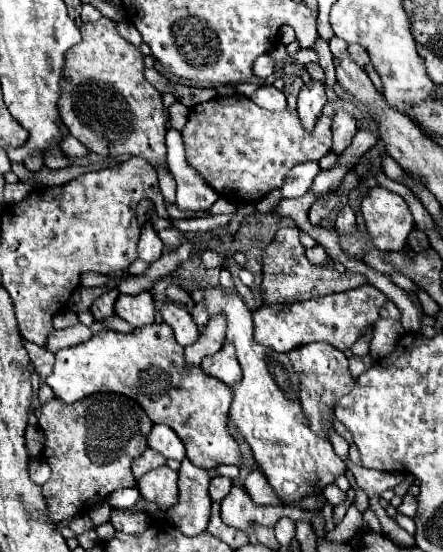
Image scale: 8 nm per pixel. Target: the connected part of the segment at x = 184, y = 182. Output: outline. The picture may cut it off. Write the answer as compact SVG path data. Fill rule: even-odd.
M169 128L165 135L168 170L176 178L176 206L180 210L208 210L216 200L218 192L204 182L204 178L188 164L181 132Z

